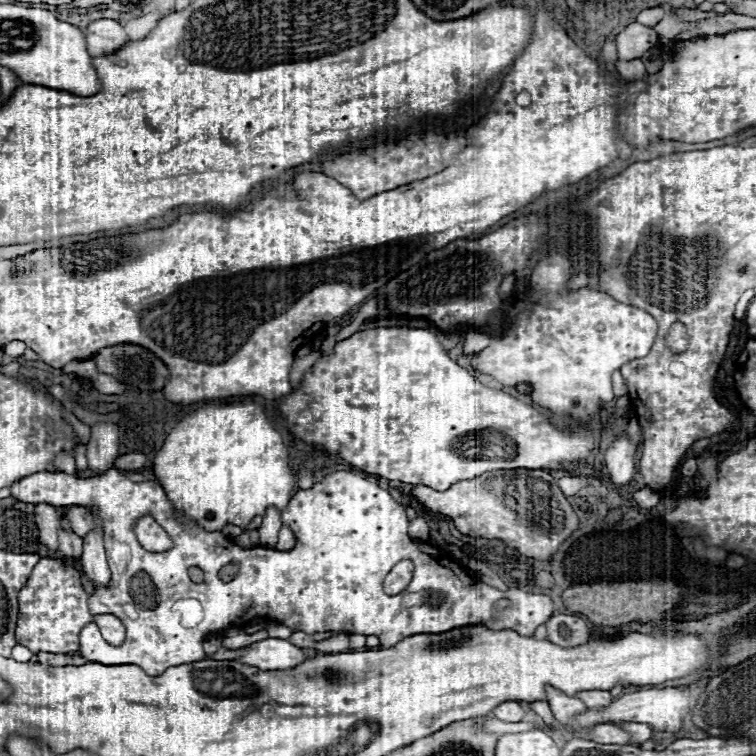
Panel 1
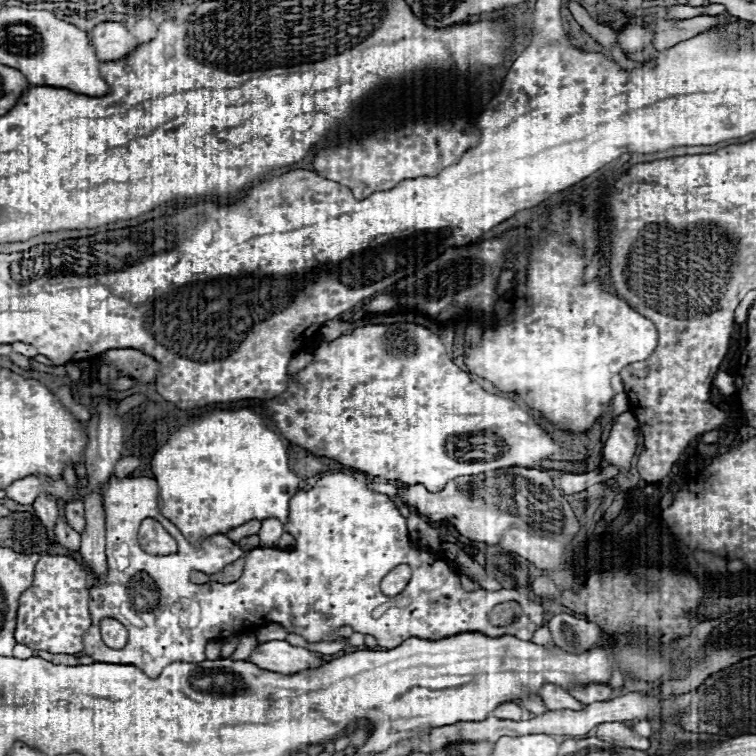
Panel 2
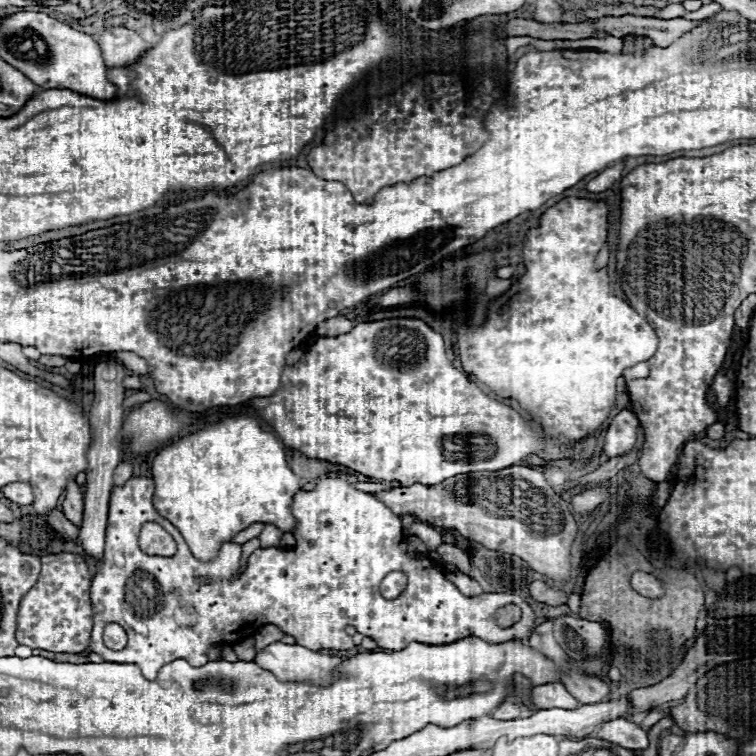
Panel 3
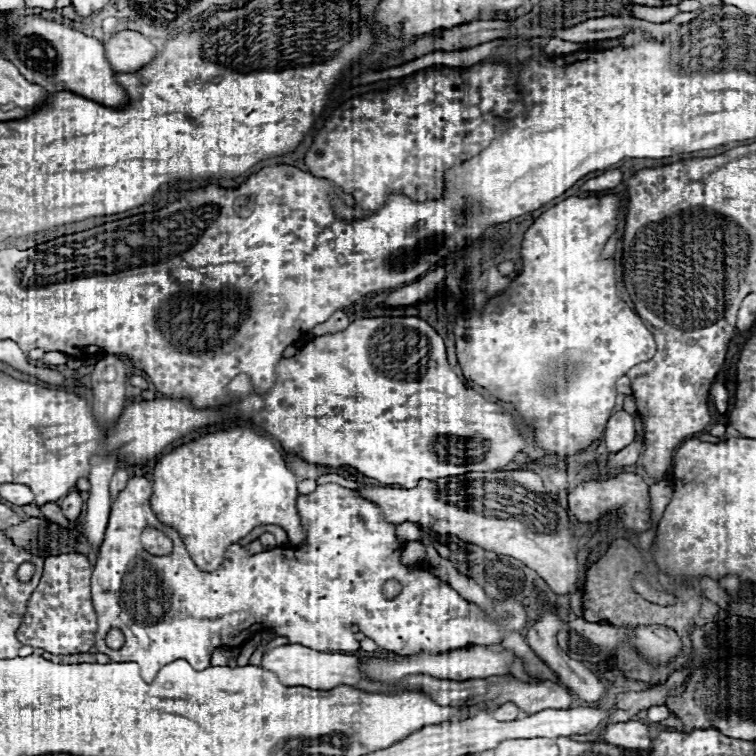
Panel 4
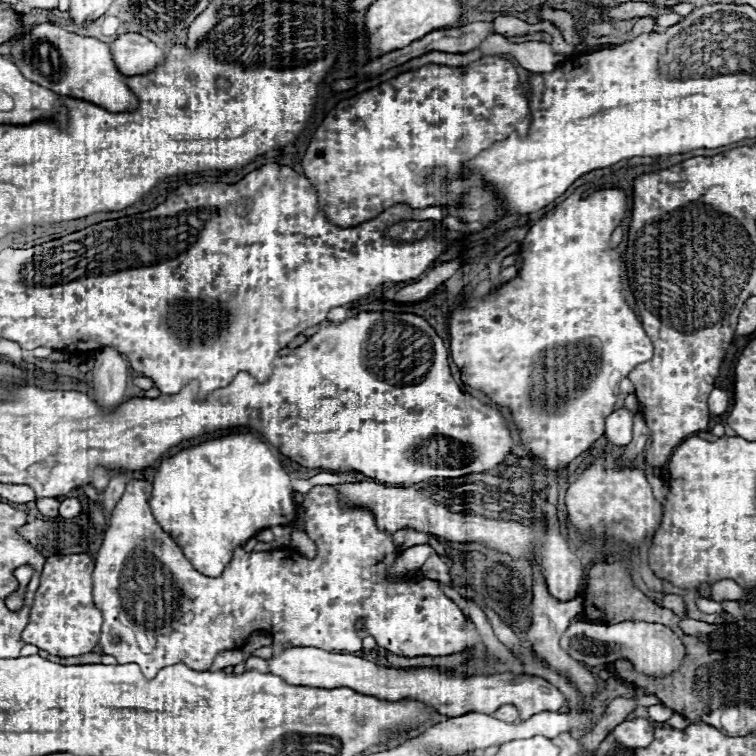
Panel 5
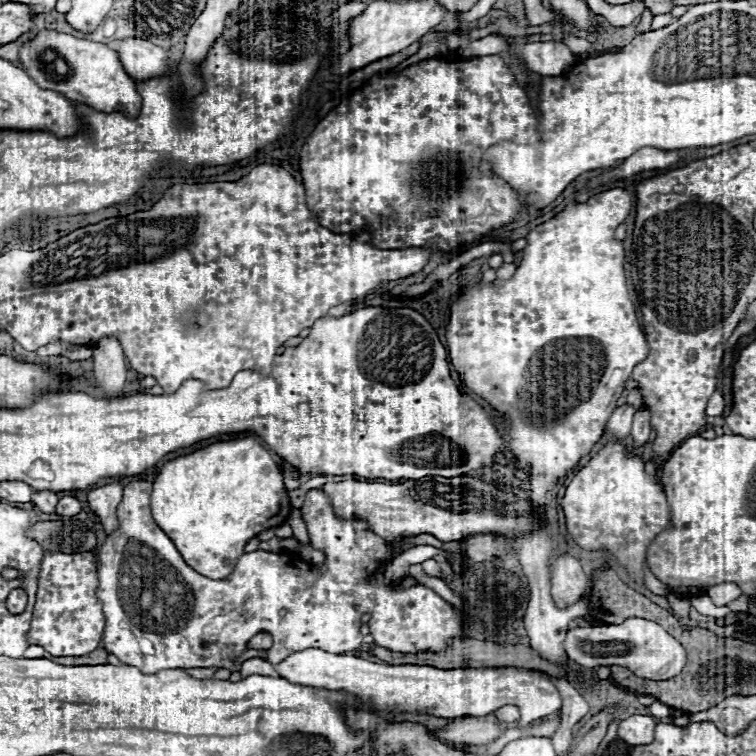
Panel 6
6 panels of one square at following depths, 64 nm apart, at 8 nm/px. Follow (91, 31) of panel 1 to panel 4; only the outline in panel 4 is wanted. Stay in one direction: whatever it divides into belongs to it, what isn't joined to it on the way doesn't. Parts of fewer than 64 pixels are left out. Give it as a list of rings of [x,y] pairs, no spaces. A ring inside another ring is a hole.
[[[122,30],[106,44],[106,56],[114,70],[140,70],[158,54],[158,48],[140,32]]]

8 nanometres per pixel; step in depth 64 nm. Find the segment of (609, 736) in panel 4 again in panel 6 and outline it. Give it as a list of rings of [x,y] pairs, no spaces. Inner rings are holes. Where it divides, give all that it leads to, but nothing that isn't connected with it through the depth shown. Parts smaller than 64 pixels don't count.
[[[636,714],[620,722],[618,736],[630,746],[650,744],[654,740],[654,726],[656,726],[656,720],[652,716]]]

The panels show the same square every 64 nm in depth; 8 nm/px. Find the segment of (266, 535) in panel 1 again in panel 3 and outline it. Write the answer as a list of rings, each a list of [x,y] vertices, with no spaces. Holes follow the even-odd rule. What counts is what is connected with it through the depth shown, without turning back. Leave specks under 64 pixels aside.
[[[266,524],[264,526],[264,530],[262,530],[262,534],[258,536],[260,538],[260,542],[262,542],[262,548],[274,548],[274,546],[278,546],[278,528],[276,526],[272,526],[272,524]]]

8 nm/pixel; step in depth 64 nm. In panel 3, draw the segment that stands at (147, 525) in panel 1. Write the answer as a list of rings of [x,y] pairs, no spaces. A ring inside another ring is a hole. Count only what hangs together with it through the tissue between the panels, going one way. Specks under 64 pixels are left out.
[[[146,522],[140,530],[140,548],[146,554],[170,556],[176,552],[176,542],[162,526],[158,526],[156,522]]]

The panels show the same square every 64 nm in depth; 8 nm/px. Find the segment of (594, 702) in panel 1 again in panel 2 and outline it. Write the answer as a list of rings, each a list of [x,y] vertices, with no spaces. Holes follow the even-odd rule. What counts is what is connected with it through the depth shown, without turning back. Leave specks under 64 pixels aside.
[[[602,684],[574,686],[574,688],[570,688],[570,694],[584,706],[592,704],[592,702],[606,702],[606,700],[610,700],[610,686],[602,686]]]

